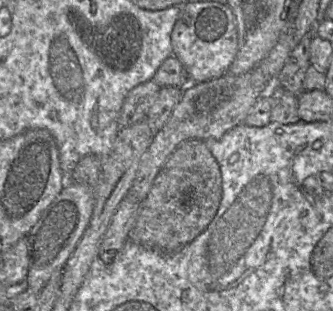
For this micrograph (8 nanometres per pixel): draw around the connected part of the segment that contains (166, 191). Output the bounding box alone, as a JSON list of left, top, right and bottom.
[128,140,222,252]

